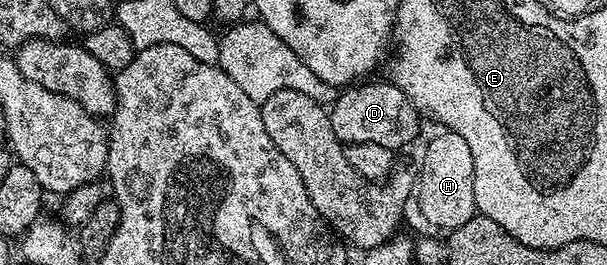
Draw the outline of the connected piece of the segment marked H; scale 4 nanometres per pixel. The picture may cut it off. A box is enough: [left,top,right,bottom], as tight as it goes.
[417,129,476,233]

